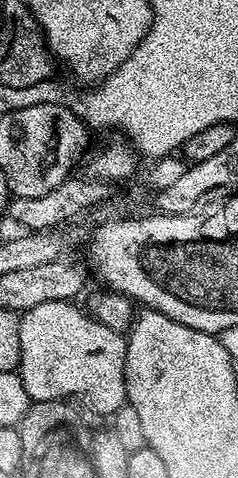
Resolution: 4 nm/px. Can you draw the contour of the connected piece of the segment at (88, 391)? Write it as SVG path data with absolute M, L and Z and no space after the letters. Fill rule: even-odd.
M42 302L42 306L34 306L20 317L18 338L22 341L22 358L19 374L22 386L26 386L29 401L50 402L64 400L70 396L84 396L84 400L104 418L110 418L127 401L126 394L126 352L127 339L121 333L110 330L110 326L102 326L93 316L88 315L83 307L75 308L75 303Z

